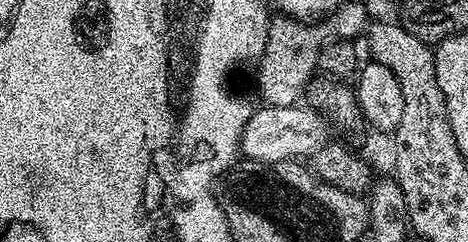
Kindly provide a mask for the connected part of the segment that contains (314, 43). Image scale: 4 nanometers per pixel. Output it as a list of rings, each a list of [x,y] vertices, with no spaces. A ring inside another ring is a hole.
[[[276,17],[268,24],[266,49],[258,60],[260,68],[256,71],[256,83],[260,86],[260,95],[270,107],[295,107],[305,98],[308,84],[317,74],[318,53],[335,36],[344,41],[349,38],[348,27],[344,23],[336,23],[331,27],[324,23],[321,27],[311,27],[308,21],[291,17]],[[280,18],[280,19],[276,19]],[[332,31],[336,35],[332,35]]]

